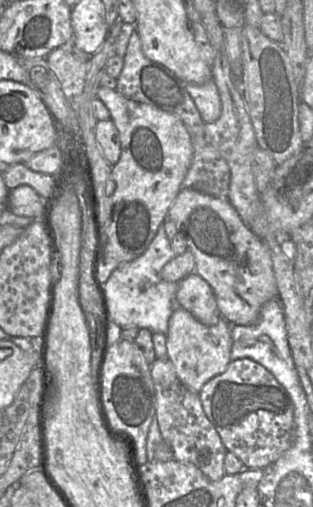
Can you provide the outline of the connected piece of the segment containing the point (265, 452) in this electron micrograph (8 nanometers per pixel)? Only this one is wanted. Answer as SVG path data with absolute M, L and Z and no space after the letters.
M247 358L231 361L224 373L212 378L203 386L199 392L199 397L207 418L218 432L226 450L238 457L247 469L266 469L292 447L295 431L294 404L287 390L276 380L273 374L261 364Z

